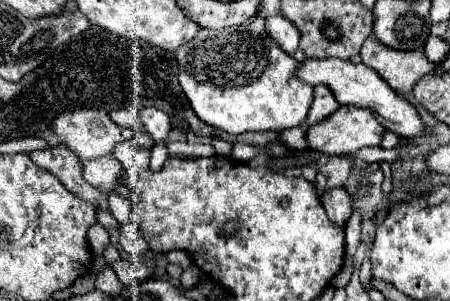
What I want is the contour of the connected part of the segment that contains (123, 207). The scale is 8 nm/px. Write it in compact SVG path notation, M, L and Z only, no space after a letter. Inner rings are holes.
M113 192L113 194L109 196L109 206L111 206L111 214L113 214L113 218L119 220L121 224L131 220L131 218L129 218L129 212L131 212L129 202L127 202L125 198L121 198L117 192Z

